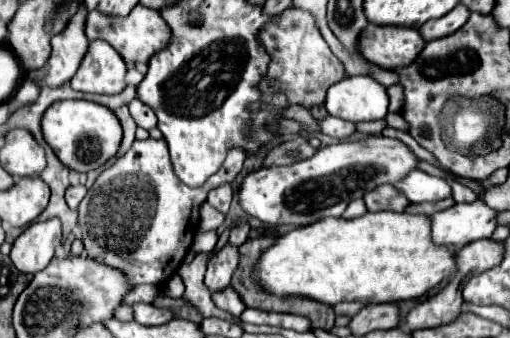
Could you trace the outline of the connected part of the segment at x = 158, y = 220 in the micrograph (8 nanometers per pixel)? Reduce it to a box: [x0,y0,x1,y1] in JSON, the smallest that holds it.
[79,137,243,287]

